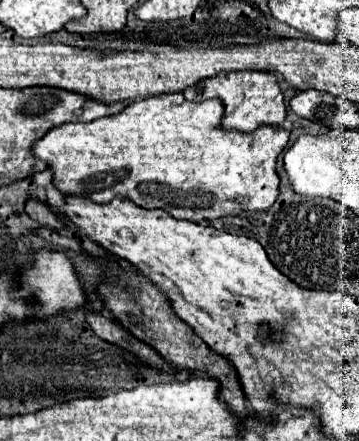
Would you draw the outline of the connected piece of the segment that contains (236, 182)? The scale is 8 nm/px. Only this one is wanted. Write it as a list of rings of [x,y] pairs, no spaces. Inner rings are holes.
[[[160,93],[160,95],[152,95],[148,99],[128,103],[120,113],[96,119],[92,123],[64,123],[60,127],[54,127],[40,141],[36,141],[32,145],[32,153],[34,153],[34,157],[48,163],[48,169],[54,175],[54,181],[52,181],[54,187],[66,197],[70,197],[70,195],[72,197],[88,197],[96,203],[108,203],[114,197],[122,195],[122,197],[128,197],[130,201],[136,201],[136,205],[140,205],[144,209],[164,209],[174,219],[188,219],[188,221],[196,221],[196,223],[208,223],[208,221],[222,217],[222,215],[238,215],[240,211],[266,211],[278,197],[280,179],[276,175],[276,157],[286,147],[290,133],[284,129],[272,129],[272,127],[262,127],[262,129],[256,129],[254,133],[248,133],[248,135],[238,133],[238,131],[224,131],[220,127],[222,113],[224,113],[224,107],[218,99],[206,99],[206,101],[194,103],[194,101],[184,99],[182,93]]]

